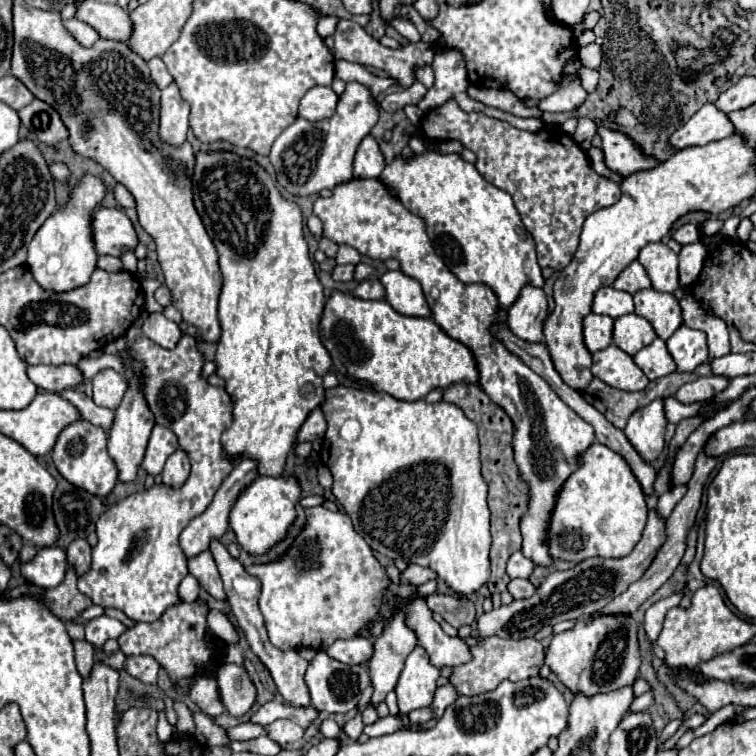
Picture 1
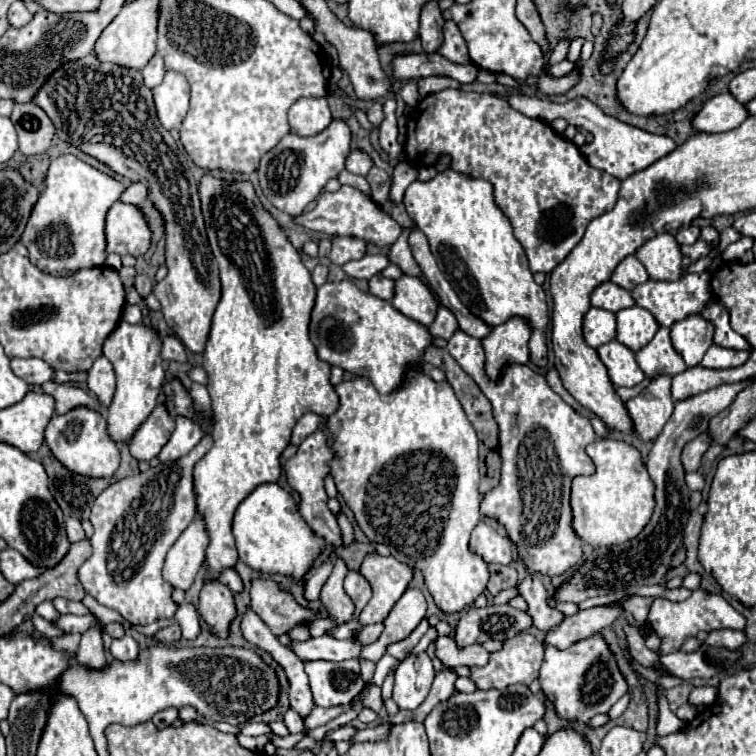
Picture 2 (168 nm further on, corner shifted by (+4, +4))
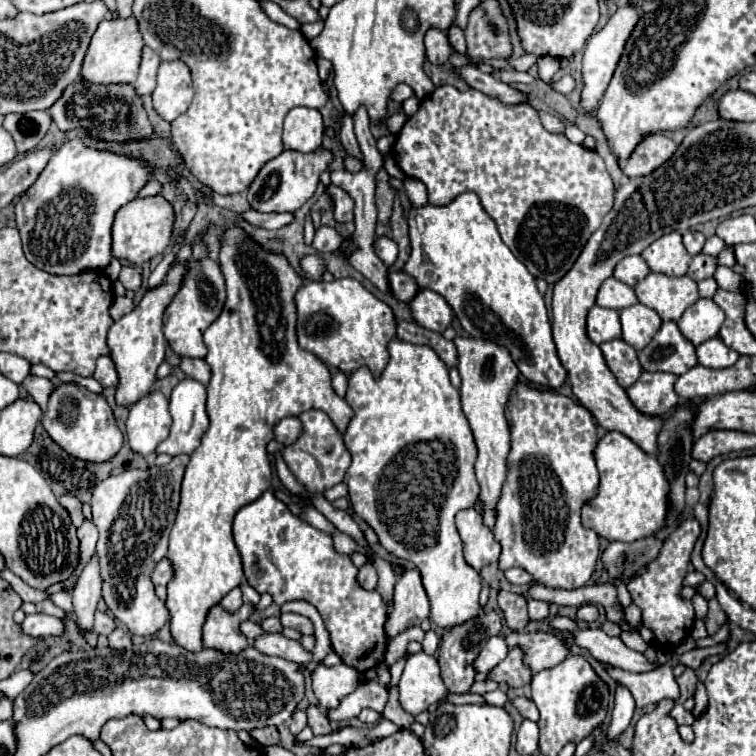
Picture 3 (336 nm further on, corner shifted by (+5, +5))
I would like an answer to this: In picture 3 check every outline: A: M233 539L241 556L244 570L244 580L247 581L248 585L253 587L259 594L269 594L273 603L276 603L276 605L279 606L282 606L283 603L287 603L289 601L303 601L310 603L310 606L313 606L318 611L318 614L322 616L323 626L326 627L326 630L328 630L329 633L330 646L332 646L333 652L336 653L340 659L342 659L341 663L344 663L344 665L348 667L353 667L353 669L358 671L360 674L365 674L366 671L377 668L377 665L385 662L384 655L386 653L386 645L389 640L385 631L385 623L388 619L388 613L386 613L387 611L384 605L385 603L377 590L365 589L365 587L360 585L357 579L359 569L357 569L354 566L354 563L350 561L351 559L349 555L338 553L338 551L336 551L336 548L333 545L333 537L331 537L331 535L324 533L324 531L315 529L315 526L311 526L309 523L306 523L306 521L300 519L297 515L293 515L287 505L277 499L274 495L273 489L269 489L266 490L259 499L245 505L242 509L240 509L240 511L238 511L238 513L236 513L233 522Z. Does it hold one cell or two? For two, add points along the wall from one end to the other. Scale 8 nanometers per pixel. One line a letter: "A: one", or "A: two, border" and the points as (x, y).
A: one

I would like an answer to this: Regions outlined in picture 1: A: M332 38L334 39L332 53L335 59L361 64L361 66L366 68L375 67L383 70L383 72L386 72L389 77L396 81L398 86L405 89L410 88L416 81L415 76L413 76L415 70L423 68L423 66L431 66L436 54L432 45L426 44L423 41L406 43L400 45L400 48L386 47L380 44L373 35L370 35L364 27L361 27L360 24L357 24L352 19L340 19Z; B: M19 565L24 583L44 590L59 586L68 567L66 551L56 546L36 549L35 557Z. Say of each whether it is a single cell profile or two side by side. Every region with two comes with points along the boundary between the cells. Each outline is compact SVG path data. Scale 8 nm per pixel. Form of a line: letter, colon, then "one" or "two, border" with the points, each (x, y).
A: one
B: one

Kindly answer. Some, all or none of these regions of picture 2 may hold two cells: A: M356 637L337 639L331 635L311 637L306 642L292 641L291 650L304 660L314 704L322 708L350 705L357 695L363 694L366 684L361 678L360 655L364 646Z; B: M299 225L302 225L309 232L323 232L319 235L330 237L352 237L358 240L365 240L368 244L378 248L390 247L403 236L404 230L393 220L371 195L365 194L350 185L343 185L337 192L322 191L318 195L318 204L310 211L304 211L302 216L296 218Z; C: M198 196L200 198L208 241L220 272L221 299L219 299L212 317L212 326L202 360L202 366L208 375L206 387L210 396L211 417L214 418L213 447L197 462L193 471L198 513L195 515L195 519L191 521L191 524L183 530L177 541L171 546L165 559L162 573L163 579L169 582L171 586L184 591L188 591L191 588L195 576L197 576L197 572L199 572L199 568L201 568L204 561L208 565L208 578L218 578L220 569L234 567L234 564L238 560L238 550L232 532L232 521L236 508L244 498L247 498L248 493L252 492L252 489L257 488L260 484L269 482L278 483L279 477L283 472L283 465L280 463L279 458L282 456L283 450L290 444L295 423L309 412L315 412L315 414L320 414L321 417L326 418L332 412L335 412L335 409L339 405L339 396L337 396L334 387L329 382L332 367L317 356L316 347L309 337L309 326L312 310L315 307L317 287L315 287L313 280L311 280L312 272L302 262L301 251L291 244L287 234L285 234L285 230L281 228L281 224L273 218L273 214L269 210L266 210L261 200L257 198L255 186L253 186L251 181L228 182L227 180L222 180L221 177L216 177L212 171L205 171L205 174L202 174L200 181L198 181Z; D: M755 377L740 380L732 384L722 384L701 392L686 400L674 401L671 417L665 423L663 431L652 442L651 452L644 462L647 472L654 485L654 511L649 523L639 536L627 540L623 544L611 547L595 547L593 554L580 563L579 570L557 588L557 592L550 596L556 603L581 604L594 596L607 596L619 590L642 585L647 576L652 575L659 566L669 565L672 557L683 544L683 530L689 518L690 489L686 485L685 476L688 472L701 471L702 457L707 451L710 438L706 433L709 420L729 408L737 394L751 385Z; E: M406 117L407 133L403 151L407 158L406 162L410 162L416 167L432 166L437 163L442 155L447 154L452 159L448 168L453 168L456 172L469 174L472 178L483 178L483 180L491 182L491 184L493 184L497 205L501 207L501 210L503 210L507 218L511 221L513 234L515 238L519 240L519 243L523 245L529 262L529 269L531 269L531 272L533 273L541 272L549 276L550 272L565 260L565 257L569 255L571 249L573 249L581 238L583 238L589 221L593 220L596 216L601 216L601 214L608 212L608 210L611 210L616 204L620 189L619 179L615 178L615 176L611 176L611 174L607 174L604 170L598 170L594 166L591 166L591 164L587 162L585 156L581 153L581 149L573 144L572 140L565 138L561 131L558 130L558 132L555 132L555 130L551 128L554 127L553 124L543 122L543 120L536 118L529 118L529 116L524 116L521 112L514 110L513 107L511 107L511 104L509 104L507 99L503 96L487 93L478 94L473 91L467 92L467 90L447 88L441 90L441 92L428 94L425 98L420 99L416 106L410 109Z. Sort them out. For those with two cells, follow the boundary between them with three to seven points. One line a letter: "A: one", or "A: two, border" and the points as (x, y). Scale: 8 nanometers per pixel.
A: two, border (358, 659), (349, 658), (341, 661), (313, 659), (304, 662)
B: one
C: two, border (198, 512), (204, 519), (209, 535), (205, 560)
D: two, border (705, 433), (699, 433), (682, 448), (680, 461), (685, 473)
E: one

